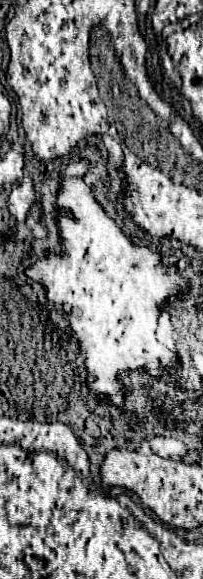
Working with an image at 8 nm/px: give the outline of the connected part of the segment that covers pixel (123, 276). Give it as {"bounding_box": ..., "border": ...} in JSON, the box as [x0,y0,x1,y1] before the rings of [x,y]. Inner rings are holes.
{"bounding_box":[25,160,185,408],"border":[[[79,160],[69,164],[65,168],[65,182],[57,194],[57,204],[71,210],[71,216],[65,214],[57,216],[67,254],[47,254],[43,260],[29,266],[25,274],[33,280],[39,280],[47,288],[47,298],[55,304],[55,308],[61,308],[63,314],[67,316],[85,352],[87,370],[95,376],[95,382],[89,384],[89,388],[97,394],[99,400],[123,408],[125,386],[119,382],[123,370],[147,370],[151,376],[159,376],[165,366],[173,366],[177,362],[175,352],[167,350],[163,344],[155,340],[155,328],[161,314],[159,308],[161,302],[173,294],[179,294],[185,286],[185,280],[181,278],[179,268],[173,266],[177,258],[163,256],[155,248],[135,246],[127,236],[123,236],[115,220],[103,212],[103,208],[95,202],[91,188],[83,182],[85,172],[87,172],[87,162]]]}

